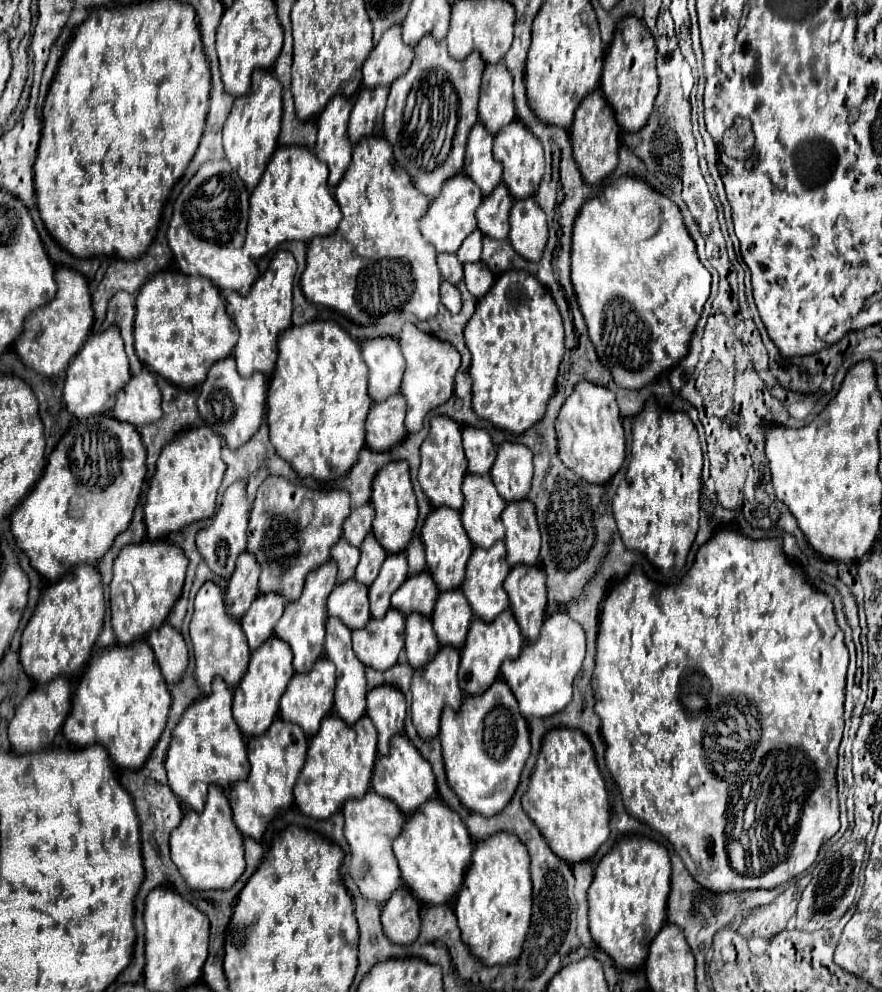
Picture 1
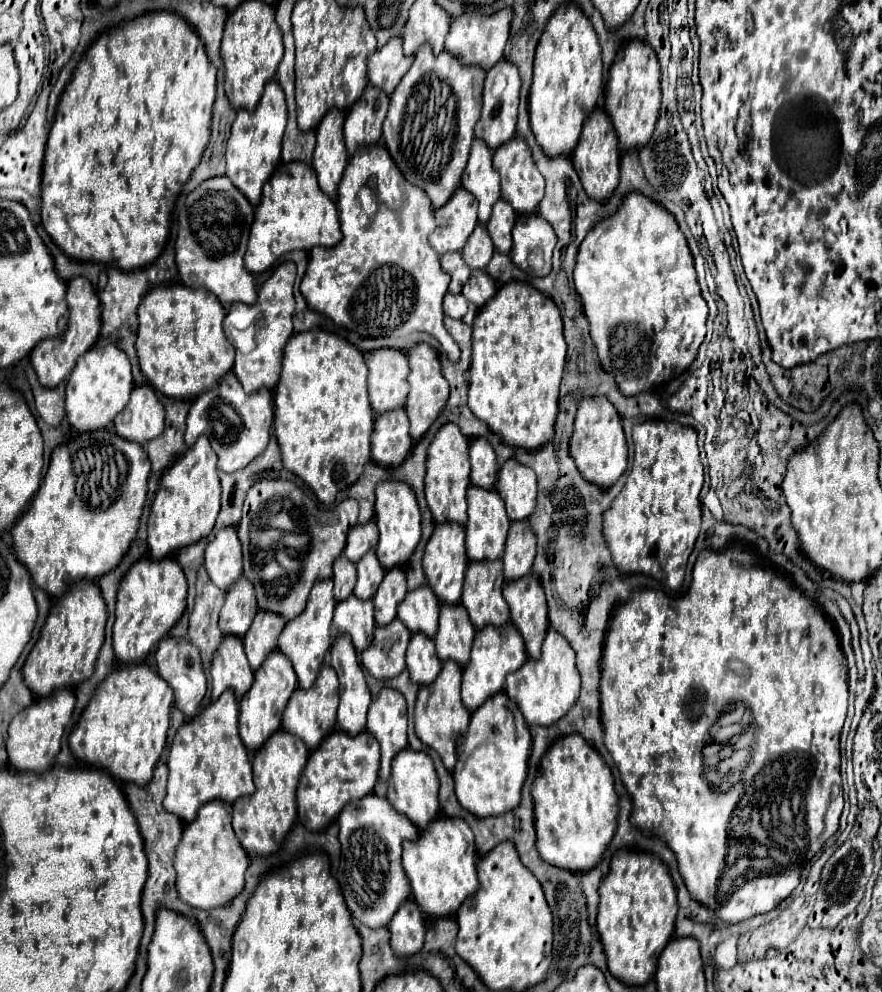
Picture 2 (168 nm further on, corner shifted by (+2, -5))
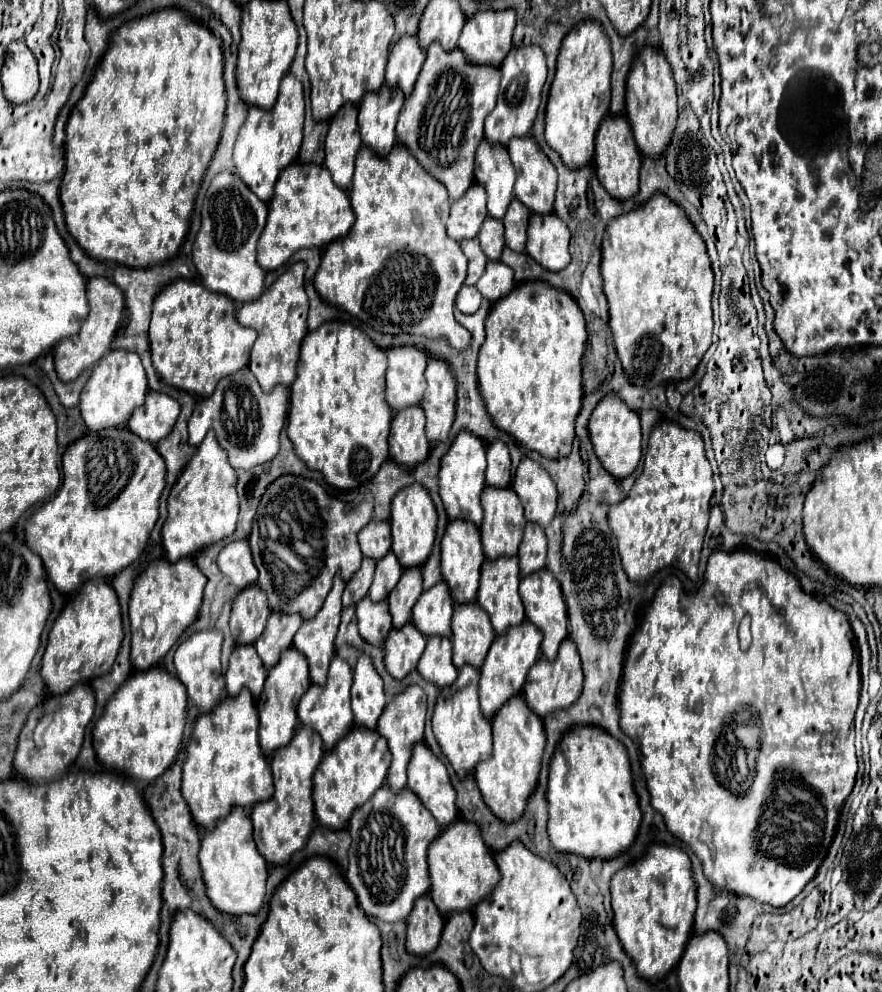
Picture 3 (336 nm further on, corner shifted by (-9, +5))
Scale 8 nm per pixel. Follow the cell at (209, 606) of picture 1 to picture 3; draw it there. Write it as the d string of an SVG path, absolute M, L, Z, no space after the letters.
M253 645L235 647L225 679L227 679L227 693L231 697L235 697L239 689L247 687L253 693L253 697L259 699L259 693L263 691L263 683L267 679L267 669L263 667Z

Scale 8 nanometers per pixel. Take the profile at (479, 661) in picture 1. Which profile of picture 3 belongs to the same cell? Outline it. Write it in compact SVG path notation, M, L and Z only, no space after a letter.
M523 621L523 625L511 627L505 635L497 635L487 659L481 667L481 681L479 681L479 701L481 701L481 713L485 719L491 721L495 717L495 711L499 711L515 693L523 691L525 677L529 669L535 665L539 657L539 647L541 647L541 631L531 625L531 621Z

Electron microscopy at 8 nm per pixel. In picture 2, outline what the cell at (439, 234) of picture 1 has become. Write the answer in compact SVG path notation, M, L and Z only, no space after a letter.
M458 187L456 195L452 195L444 207L438 207L434 211L436 231L428 237L432 249L436 249L440 255L462 251L470 231L478 223L477 211L477 200L468 191Z

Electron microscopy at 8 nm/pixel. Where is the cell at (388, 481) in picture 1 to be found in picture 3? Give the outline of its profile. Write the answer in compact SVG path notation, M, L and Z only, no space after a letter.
M409 485L407 489L401 489L391 503L391 535L393 535L393 553L397 555L403 569L421 567L427 561L435 543L435 531L437 531L437 511L427 489L423 489L423 485Z

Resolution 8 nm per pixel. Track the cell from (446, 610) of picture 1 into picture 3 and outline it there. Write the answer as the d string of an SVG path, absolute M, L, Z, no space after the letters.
M475 603L457 605L453 613L453 665L473 665L479 669L487 655L487 645L495 639L491 621Z

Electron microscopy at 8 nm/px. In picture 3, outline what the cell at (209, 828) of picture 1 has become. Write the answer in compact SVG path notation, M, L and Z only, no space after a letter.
M233 809L217 823L213 831L205 831L199 849L199 863L207 895L215 909L229 915L255 915L265 901L265 881L269 867L265 857L257 851L251 837L251 819L245 809Z

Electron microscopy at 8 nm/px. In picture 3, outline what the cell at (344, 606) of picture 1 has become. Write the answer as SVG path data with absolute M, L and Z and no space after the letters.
M365 597L361 603L357 603L357 619L361 637L371 645L383 645L387 633L393 627L387 601L373 603L369 597Z

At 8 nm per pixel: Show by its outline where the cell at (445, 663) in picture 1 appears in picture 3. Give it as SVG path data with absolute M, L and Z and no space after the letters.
M461 667L457 681L445 691L445 695L439 695L433 713L433 731L445 757L461 777L463 773L471 775L479 761L491 757L491 723L479 711L479 671L475 667Z

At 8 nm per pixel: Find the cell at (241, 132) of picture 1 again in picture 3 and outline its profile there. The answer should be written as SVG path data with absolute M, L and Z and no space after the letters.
M289 73L281 81L279 99L277 99L275 107L269 111L265 111L261 107L251 107L247 121L243 123L243 127L239 131L239 137L235 143L235 153L233 153L233 163L237 169L235 173L265 203L271 201L271 193L275 189L275 181L279 179L279 173L287 165L291 165L299 155L301 141L303 141L303 117L305 117L303 85L299 79L295 79Z

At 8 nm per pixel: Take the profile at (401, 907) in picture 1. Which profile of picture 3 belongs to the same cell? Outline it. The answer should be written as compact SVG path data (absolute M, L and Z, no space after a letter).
M423 895L415 901L411 915L407 917L407 951L411 955L431 953L443 931L443 917L435 909L435 903L429 895Z

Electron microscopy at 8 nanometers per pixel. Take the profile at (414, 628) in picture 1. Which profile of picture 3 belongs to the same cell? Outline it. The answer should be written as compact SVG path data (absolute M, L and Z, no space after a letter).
M429 637L417 671L439 689L451 687L457 677L457 669L451 663L451 641L447 637Z

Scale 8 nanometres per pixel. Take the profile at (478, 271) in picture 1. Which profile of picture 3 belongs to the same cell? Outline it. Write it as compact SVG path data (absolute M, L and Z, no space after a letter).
M487 261L487 269L485 269L483 277L477 283L479 293L487 301L495 303L503 295L507 295L513 287L515 287L513 269L507 267L505 263L501 263L501 261Z

